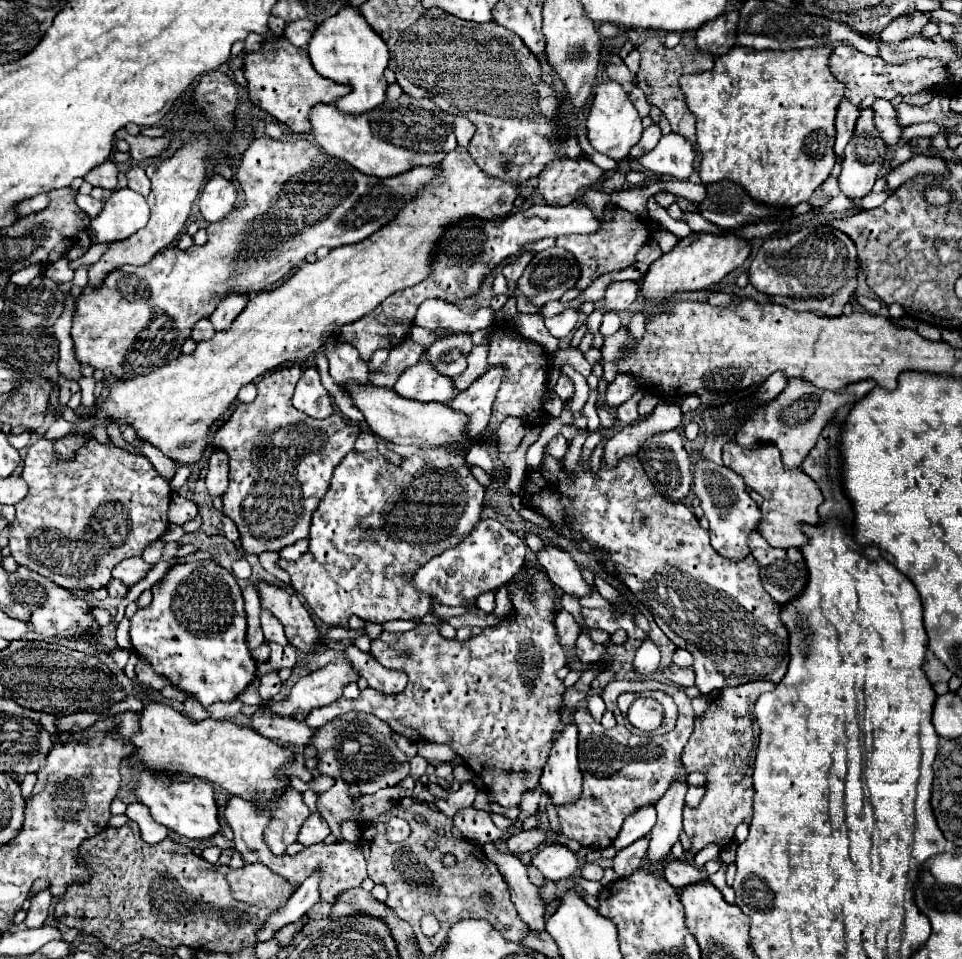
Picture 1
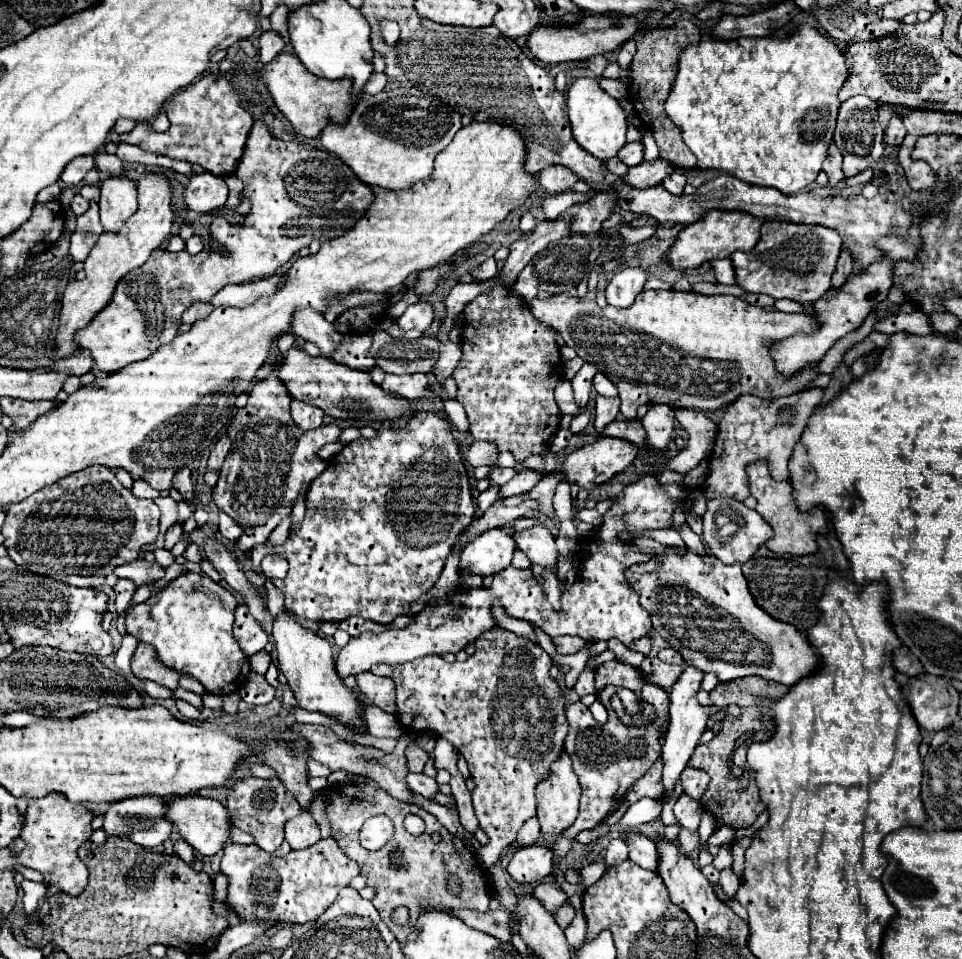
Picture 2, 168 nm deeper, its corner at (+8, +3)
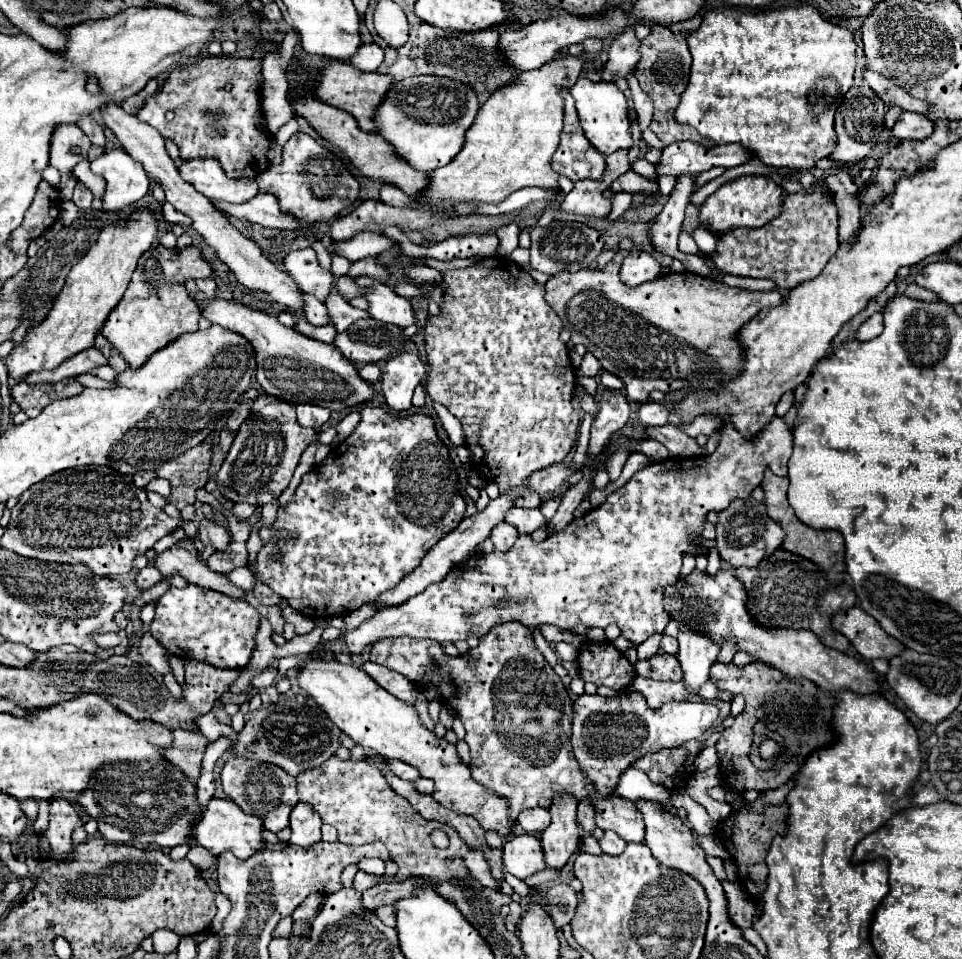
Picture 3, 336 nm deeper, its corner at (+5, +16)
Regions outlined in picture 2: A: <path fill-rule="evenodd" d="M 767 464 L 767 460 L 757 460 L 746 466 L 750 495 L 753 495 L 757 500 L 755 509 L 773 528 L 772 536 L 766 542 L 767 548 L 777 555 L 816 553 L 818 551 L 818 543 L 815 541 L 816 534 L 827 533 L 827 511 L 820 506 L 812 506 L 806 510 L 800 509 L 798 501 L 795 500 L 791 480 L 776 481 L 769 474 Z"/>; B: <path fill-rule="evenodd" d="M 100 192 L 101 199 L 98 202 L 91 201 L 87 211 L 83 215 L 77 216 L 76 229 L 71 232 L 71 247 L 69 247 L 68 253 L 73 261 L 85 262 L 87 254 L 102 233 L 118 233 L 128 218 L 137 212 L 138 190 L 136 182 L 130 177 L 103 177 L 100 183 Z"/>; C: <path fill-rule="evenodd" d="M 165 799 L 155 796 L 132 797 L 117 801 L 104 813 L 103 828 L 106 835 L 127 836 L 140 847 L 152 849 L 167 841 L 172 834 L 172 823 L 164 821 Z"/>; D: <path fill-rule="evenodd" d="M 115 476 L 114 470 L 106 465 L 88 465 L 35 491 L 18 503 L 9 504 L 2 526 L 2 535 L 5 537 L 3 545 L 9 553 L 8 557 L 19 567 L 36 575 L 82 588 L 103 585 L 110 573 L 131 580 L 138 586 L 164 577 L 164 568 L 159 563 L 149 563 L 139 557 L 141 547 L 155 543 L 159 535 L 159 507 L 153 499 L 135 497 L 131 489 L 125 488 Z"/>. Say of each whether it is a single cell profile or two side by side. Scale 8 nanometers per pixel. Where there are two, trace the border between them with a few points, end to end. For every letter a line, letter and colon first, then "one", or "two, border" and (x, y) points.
A: one
B: two, border (98, 202), (97, 212), (104, 231)
C: one
D: two, border (138, 558), (119, 564), (113, 572)

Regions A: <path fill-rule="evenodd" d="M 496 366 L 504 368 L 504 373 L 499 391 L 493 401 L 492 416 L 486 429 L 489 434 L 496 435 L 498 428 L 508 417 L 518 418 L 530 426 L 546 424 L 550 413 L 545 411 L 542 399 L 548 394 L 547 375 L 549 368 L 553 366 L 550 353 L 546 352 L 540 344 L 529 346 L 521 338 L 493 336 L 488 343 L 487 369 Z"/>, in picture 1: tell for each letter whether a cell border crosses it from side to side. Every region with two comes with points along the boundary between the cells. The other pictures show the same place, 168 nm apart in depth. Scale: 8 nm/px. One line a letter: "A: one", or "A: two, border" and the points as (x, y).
A: one

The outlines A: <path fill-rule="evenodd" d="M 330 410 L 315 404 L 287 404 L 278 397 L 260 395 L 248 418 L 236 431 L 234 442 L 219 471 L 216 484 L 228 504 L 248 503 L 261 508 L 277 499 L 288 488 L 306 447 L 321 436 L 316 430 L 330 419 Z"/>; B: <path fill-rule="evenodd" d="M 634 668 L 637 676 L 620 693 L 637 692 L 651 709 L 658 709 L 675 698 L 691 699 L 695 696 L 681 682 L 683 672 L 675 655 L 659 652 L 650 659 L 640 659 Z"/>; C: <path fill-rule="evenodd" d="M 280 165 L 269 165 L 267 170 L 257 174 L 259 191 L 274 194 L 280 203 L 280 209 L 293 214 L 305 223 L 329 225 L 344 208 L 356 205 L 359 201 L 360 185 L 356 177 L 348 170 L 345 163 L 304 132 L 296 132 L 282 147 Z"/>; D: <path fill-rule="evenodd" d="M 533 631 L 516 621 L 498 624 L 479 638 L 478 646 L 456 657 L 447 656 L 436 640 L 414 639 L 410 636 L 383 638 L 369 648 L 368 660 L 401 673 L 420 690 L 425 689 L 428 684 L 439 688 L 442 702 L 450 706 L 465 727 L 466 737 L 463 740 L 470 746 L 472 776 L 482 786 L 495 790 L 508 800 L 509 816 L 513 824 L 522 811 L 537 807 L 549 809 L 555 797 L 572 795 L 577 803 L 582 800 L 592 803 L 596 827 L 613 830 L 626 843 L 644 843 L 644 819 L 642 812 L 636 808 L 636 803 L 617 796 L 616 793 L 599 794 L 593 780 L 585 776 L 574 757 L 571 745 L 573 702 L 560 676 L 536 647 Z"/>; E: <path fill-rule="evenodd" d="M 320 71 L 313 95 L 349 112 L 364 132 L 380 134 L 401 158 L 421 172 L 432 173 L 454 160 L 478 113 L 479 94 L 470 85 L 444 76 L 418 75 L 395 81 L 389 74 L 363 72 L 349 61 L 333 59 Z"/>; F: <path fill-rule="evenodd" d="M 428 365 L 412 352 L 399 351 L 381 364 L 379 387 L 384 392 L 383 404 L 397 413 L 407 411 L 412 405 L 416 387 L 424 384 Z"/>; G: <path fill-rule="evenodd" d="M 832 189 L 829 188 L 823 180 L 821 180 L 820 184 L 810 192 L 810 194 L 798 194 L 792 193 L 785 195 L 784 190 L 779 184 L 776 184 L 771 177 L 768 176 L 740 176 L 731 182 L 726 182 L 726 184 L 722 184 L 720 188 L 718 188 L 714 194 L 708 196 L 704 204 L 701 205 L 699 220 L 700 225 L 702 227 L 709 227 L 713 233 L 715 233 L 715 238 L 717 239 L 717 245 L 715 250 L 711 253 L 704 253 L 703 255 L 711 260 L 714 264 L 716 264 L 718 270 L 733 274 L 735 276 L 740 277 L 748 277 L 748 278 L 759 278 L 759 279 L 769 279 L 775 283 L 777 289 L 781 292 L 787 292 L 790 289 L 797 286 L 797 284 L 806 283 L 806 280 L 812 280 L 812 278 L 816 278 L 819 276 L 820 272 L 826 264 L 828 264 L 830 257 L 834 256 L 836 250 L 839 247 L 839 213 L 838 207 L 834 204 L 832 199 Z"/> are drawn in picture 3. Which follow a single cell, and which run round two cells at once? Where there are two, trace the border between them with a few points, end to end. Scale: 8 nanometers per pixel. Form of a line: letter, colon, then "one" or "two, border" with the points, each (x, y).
A: two, border (295, 405), (294, 414), (296, 420), (302, 426), (316, 429)
B: two, border (637, 675), (659, 680), (680, 681)
C: one
D: one
E: two, border (395, 81), (376, 109), (374, 115), (376, 131)
F: one
G: two, border (785, 195), (781, 212), (764, 225), (760, 227), (739, 226), (732, 230), (715, 234)

